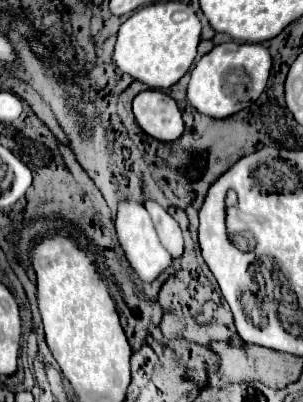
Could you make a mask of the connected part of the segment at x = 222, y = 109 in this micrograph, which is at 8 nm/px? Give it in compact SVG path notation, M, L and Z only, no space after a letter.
M234 41L219 44L191 70L187 100L205 116L227 118L261 96L269 80L269 70L271 56L263 44L237 44Z

